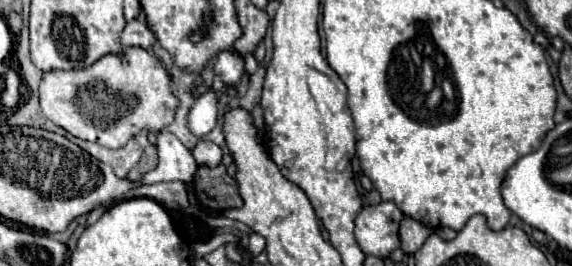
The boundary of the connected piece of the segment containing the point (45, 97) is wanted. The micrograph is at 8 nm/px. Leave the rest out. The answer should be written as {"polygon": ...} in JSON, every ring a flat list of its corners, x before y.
{"polygon":[[126,48,122,54,106,54,82,70,50,70,40,82,40,108,46,118,70,134,106,148,122,148,142,130,160,132,170,126,178,108,178,98,170,90,170,76,162,62,144,48]]}

